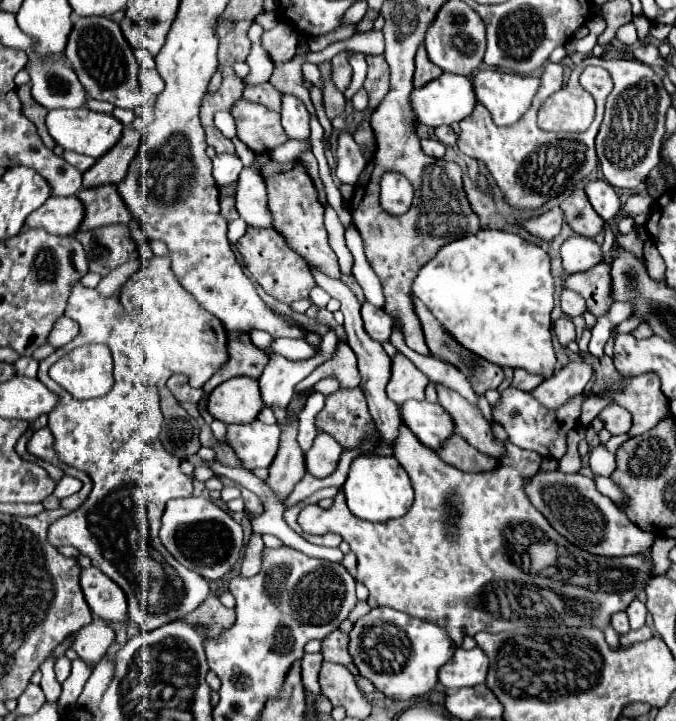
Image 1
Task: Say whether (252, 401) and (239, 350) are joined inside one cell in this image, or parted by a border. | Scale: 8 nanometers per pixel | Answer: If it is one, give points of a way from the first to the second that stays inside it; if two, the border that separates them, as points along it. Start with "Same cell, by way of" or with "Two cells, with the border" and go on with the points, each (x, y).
Two cells, with the border (210, 393), (212, 393), (220, 384), (223, 384), (224, 382), (231, 380), (232, 378), (237, 378), (238, 376), (249, 376), (250, 378), (258, 379)

